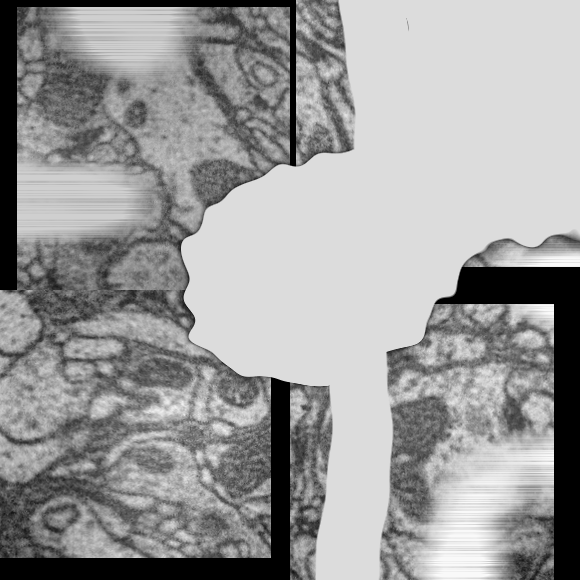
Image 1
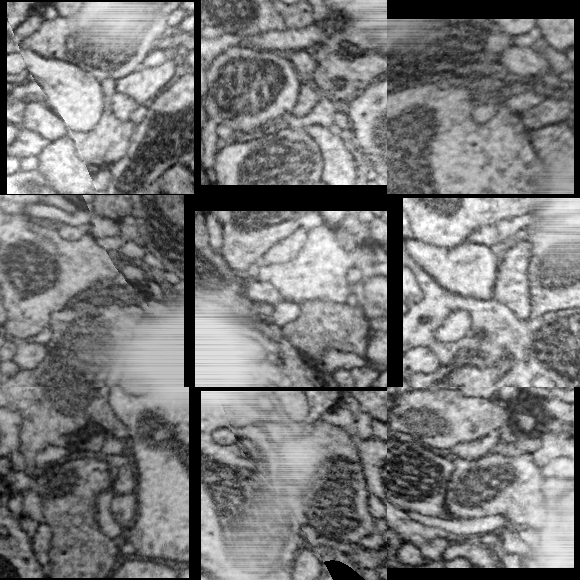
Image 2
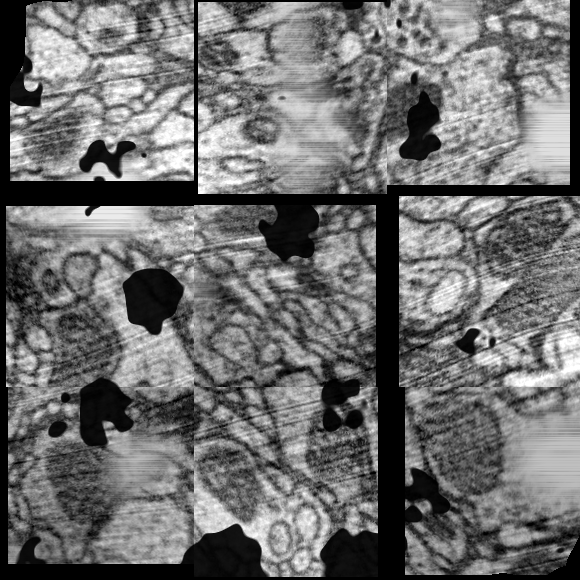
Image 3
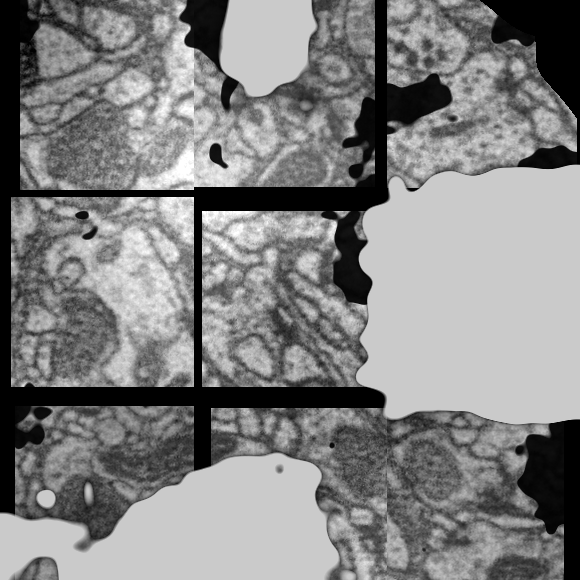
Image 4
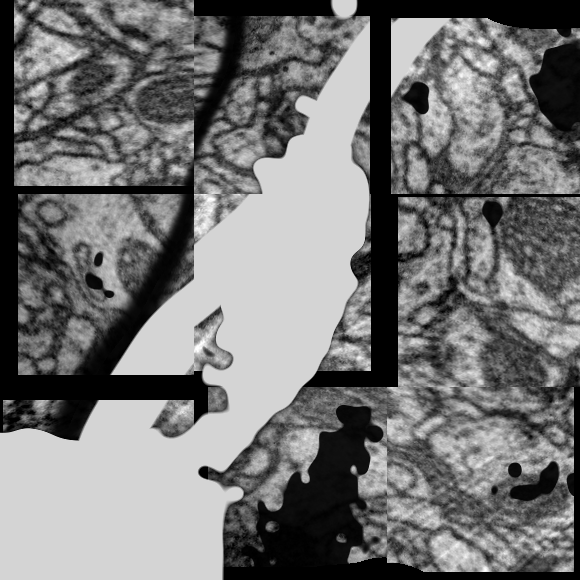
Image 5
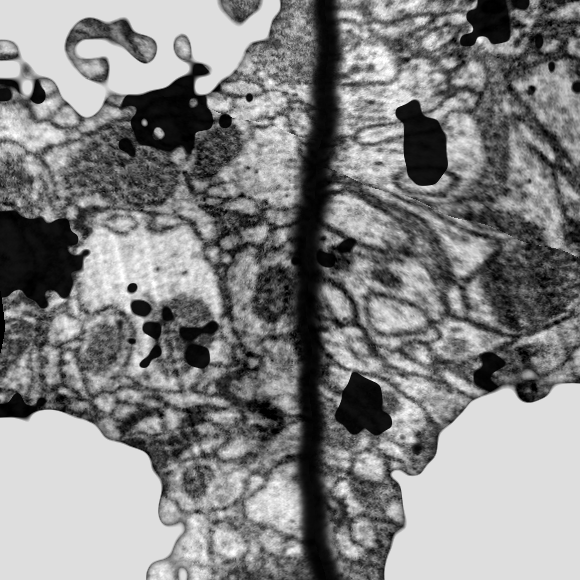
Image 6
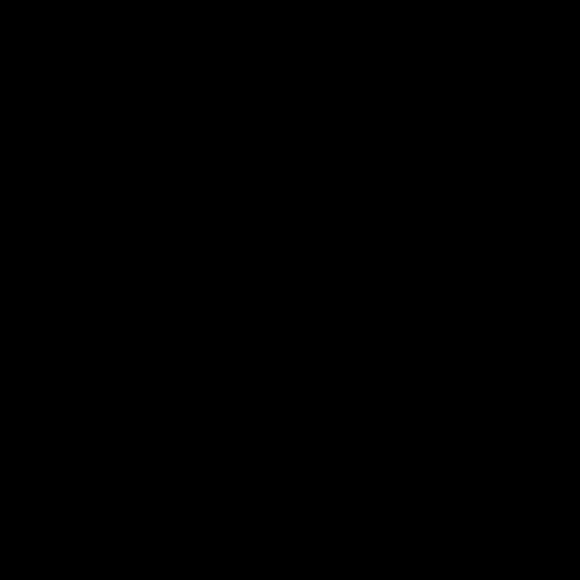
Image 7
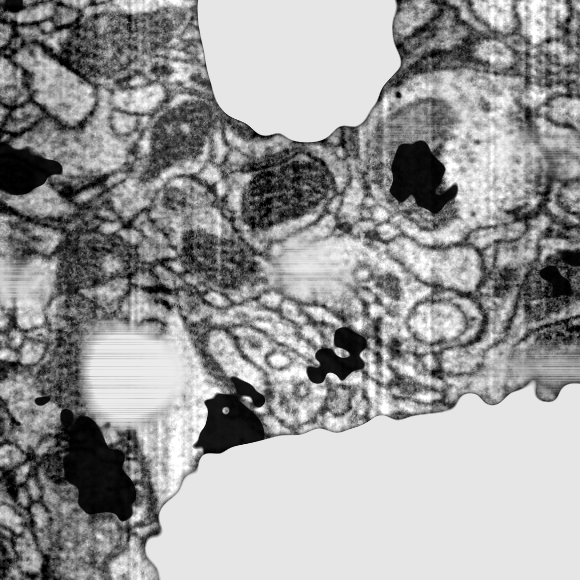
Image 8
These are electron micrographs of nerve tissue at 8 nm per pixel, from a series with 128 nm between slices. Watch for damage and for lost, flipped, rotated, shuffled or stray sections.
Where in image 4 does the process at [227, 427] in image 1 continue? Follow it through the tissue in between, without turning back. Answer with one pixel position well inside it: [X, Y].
[234, 143]

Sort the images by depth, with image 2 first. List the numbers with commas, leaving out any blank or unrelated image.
2, 8, 1, 3, 4, 6, 5

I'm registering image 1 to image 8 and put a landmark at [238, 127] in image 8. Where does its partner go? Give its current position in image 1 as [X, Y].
[221, 397]

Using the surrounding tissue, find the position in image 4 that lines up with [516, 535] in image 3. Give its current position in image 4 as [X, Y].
[488, 532]

